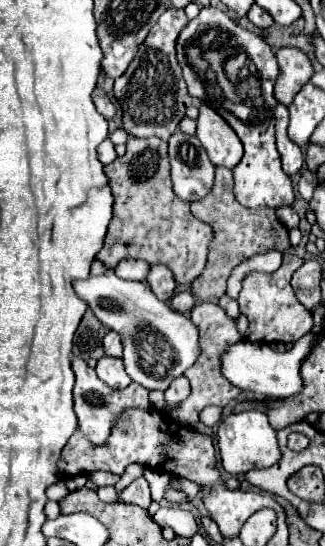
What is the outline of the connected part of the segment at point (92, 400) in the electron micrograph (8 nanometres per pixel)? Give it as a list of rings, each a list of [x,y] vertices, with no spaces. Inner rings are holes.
[[[73,357],[71,359],[71,367],[75,371],[75,389],[73,389],[73,397],[75,397],[75,415],[79,419],[79,429],[93,441],[93,443],[105,443],[109,433],[111,433],[111,425],[113,425],[113,417],[117,413],[121,413],[127,407],[143,407],[149,409],[149,397],[147,397],[147,389],[141,387],[139,383],[131,383],[129,387],[121,389],[121,391],[113,391],[111,387],[107,387],[103,381],[99,381],[95,369],[91,369],[81,357]]]

